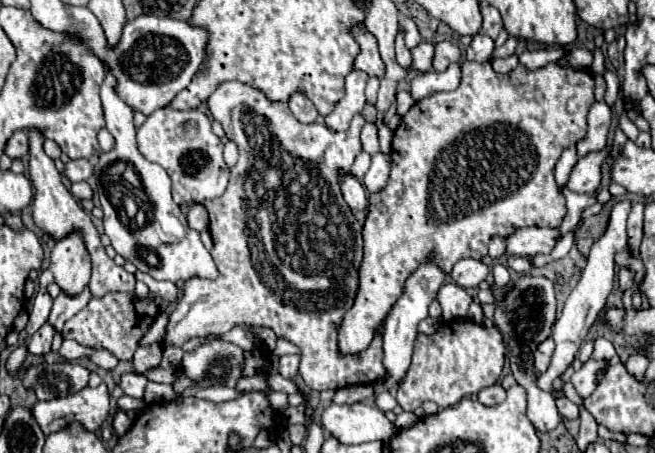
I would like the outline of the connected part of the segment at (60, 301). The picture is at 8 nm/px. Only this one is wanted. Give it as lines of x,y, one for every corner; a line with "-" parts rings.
85,288
81,294
75,294
75,296
69,296
69,294
61,292
61,294
55,298
53,310
51,310
51,314
49,314
49,322
53,324
53,328
55,328
57,332
61,332
63,324
65,324
71,316
75,316
81,308
85,308
91,298
93,298
93,296
91,296
89,288

